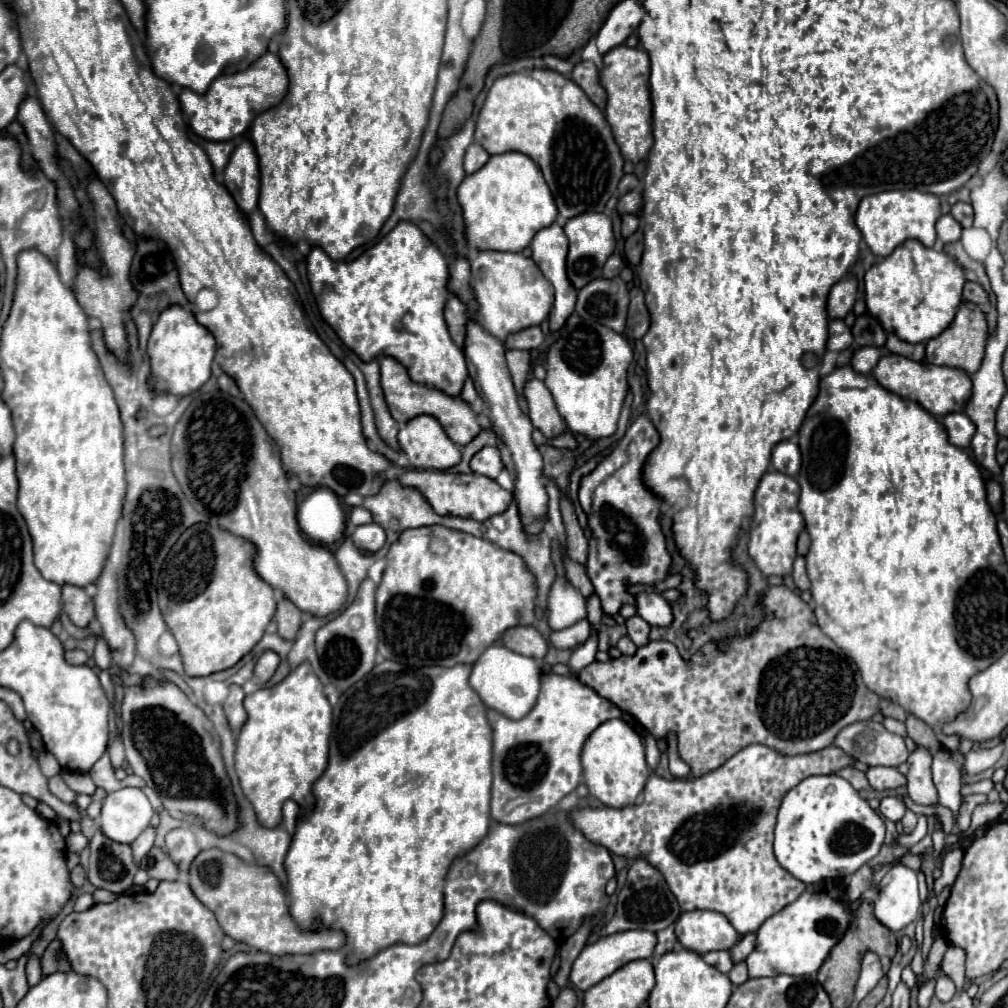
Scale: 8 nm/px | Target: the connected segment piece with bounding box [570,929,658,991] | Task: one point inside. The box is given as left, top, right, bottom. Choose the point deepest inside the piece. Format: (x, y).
(600, 959)

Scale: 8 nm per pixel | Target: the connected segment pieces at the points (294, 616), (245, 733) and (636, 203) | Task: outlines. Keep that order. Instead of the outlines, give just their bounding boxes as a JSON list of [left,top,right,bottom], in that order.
[[274,599,302,641],[234,661,332,827],[618,189,642,215]]

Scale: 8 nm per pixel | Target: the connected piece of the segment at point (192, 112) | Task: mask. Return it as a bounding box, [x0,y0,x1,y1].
[180,53,288,141]

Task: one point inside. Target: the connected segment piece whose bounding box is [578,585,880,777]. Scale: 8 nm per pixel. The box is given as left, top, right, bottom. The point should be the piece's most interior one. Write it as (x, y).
(710, 701)

